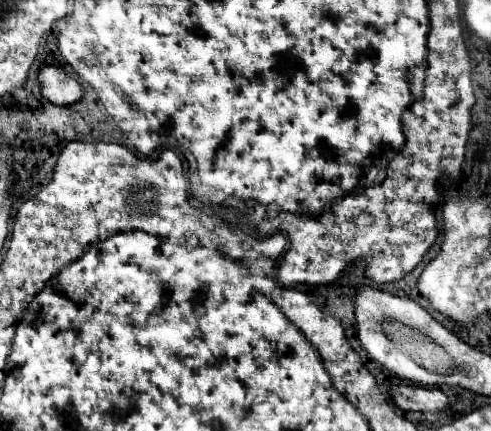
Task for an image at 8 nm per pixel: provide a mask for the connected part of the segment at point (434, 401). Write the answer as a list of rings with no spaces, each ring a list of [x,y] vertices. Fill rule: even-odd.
[[[397,385],[390,390],[391,399],[403,411],[423,411],[439,413],[447,409],[449,399],[441,389],[417,387],[417,385]]]

